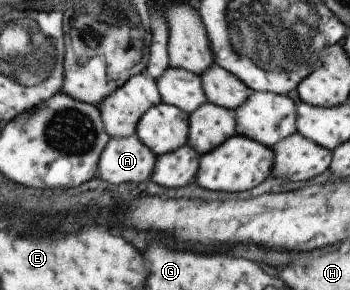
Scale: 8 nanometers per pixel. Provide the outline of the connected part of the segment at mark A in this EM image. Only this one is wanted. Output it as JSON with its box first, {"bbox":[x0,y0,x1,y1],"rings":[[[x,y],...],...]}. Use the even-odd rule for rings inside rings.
{"bbox":[98,137,156,185],"rings":[[[138,137],[110,138],[98,164],[98,175],[114,185],[140,183],[153,176],[156,155]]]}

